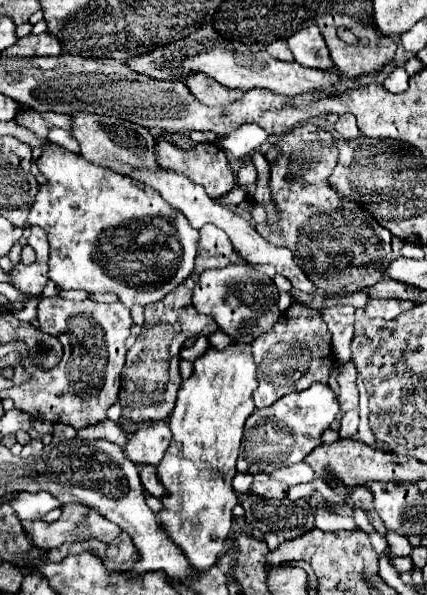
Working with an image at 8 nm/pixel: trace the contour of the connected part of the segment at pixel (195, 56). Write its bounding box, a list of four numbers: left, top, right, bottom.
[125,26,341,96]

